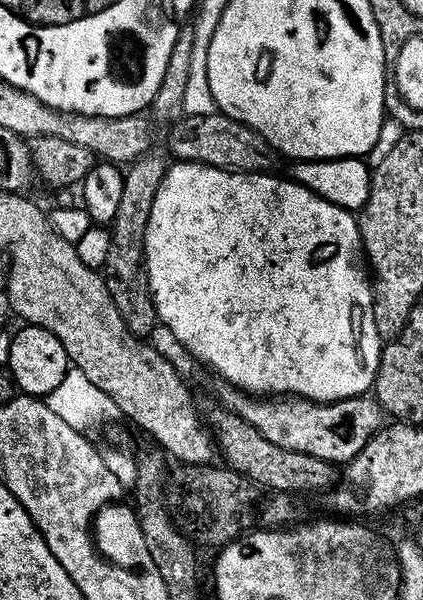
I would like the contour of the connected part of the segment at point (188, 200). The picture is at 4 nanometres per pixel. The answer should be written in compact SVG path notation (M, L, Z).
M176 162L165 171L162 182L158 186L158 194L154 194L154 206L150 206L150 222L146 226L146 238L144 239L144 265L148 271L148 281L152 291L152 301L156 307L156 318L161 325L168 327L168 332L193 356L196 360L201 360L208 368L213 368L215 375L219 379L225 380L228 384L233 384L236 388L242 389L249 394L287 394L299 396L306 400L318 400L321 402L331 402L334 400L345 400L351 396L365 395L375 385L376 371L380 361L380 350L382 341L378 334L378 326L374 326L374 306L372 305L372 281L369 269L366 267L366 257L364 255L364 245L360 242L360 226L357 217L351 211L332 205L322 199L318 194L310 189L297 184L291 178L279 180L276 174L265 174L263 172L228 172L224 168L215 168L205 164L193 164L191 162Z

